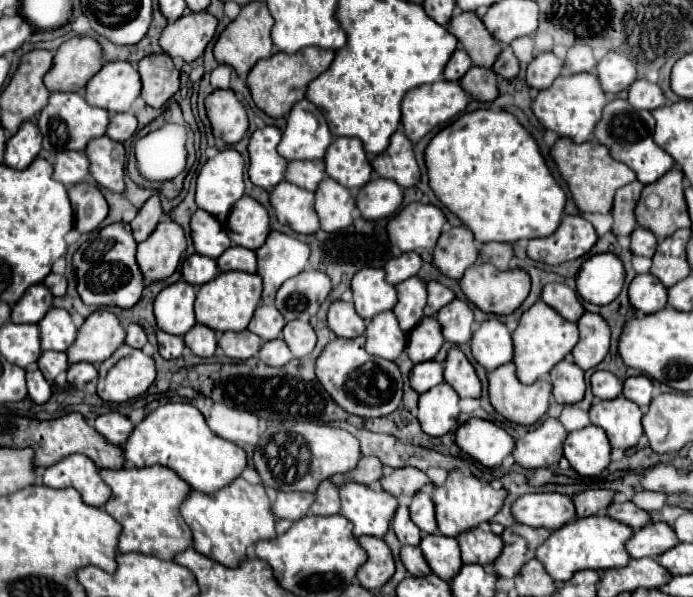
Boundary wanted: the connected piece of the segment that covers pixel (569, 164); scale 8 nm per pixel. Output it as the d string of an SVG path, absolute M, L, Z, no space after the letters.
M559 138L551 148L551 158L561 174L561 178L567 182L567 188L571 192L571 198L579 212L601 212L609 214L613 206L613 194L617 188L629 184L635 180L635 174L625 164L613 160L609 156L609 150L601 146L597 140L589 140L583 144L575 144L569 138Z

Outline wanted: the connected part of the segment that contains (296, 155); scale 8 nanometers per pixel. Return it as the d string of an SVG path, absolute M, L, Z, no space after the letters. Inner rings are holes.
M309 100L293 104L287 126L283 130L277 152L285 160L317 160L323 158L333 136L327 128L323 112Z

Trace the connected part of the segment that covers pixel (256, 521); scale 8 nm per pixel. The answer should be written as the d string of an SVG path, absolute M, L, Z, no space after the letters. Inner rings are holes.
M254 467L243 472L235 482L215 494L191 492L189 498L181 504L181 516L193 532L193 548L227 568L235 568L241 560L247 558L247 548L255 546L255 542L275 538L275 516L271 510L271 500L265 494L261 478ZM257 480L255 484L249 481Z

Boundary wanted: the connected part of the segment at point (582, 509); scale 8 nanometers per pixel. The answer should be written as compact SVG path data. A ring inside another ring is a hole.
M585 490L575 496L575 506L577 506L577 516L593 516L599 512L605 512L607 506L613 502L615 492L613 490Z

